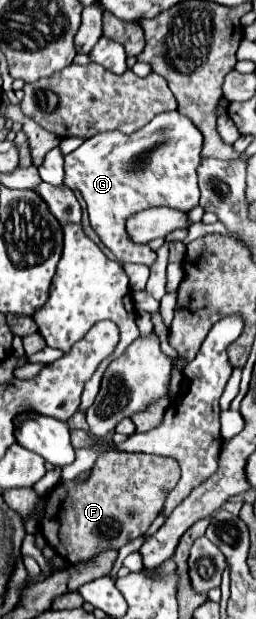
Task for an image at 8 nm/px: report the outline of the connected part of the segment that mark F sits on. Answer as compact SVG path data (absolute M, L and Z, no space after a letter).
M107 450L103 452L95 466L93 474L87 482L77 484L75 480L65 482L57 486L47 498L45 498L45 510L39 514L39 524L43 530L43 536L47 544L57 550L61 558L67 562L83 562L89 560L105 550L119 550L129 540L141 536L147 532L155 516L161 512L167 494L175 488L179 480L179 466L173 458L161 458L155 454L129 454L119 450Z

